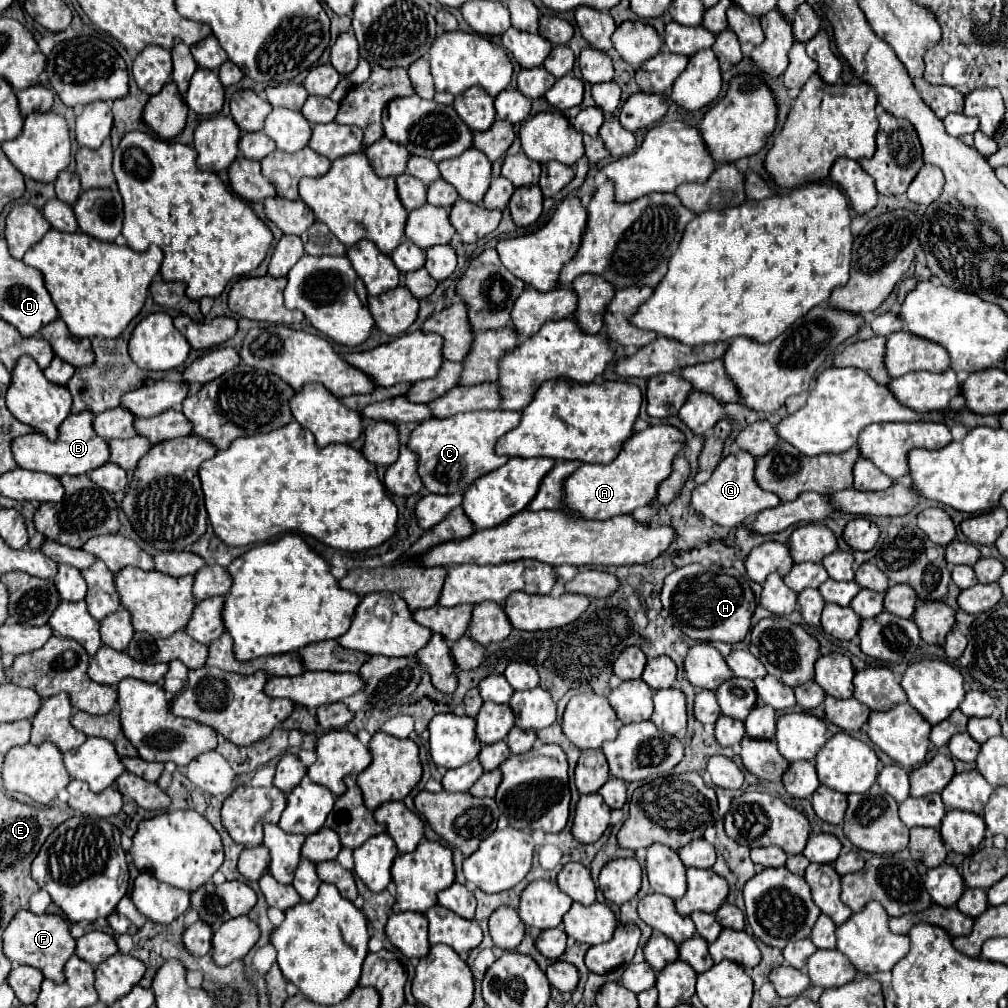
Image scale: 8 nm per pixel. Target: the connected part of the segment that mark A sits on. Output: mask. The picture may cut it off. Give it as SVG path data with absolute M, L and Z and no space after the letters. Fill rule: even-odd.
M654 425L634 433L616 461L608 465L582 465L564 483L564 505L578 511L586 519L610 519L614 515L632 513L636 507L648 505L656 497L660 481L672 473L672 461L686 447L682 431L672 425Z

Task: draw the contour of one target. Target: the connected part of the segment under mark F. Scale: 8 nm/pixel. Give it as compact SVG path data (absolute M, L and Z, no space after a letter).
M22 909L20 913L16 913L8 929L4 931L4 955L16 965L30 965L40 969L46 979L56 983L64 981L62 967L74 955L74 947L76 941L68 931L66 919L60 915L48 915L48 913L36 915L32 911Z

